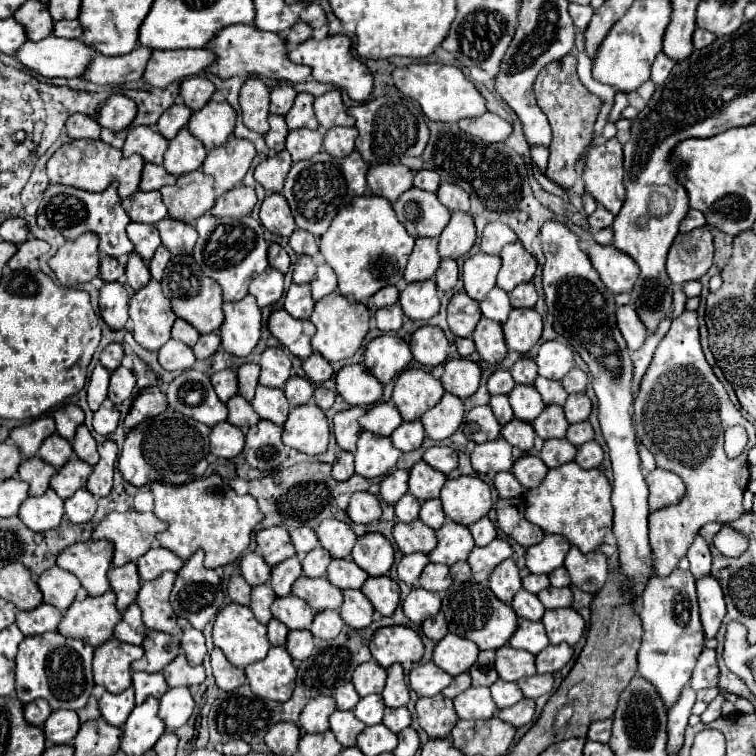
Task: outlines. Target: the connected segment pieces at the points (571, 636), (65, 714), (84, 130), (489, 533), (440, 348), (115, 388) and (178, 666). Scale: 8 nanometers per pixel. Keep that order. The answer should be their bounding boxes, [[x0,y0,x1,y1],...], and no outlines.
[[541,607,585,647],[45,711,79,745],[65,113,101,139],[469,517,497,545],[411,327,449,367],[109,367,135,405],[163,653,205,687]]

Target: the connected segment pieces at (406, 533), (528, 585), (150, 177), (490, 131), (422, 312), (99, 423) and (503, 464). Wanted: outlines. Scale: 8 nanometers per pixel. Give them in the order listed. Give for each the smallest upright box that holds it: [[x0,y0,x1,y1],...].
[[393,521,437,555],[523,573,549,593],[141,163,177,191],[459,113,511,143],[401,281,439,321],[93,399,119,437],[471,437,513,475]]

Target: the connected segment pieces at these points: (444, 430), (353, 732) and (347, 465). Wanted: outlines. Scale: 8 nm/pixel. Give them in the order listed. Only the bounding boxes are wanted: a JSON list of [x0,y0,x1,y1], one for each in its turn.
[[421,393,465,441],[329,711,365,747],[333,451,355,481]]

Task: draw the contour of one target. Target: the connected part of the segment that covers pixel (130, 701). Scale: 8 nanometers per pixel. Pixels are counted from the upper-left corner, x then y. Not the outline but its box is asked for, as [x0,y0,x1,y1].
[99,687,135,725]

